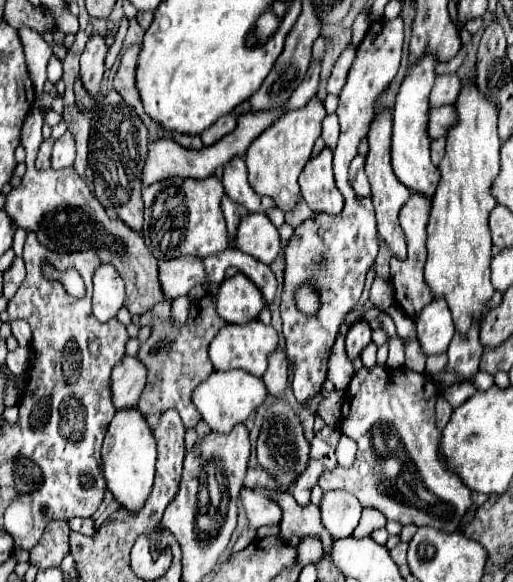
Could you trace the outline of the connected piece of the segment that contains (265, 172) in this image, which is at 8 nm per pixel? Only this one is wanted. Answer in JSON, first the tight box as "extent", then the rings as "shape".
{"extent":[246,96,326,212],"shape":[[[314,96],[306,106],[292,110],[280,116],[270,128],[266,128],[248,148],[246,152],[246,166],[248,166],[248,180],[258,194],[270,196],[276,200],[276,206],[284,212],[290,212],[296,206],[298,188],[298,174],[310,160],[310,152],[314,148],[316,138],[320,136],[320,124],[326,116],[324,104]]]}

